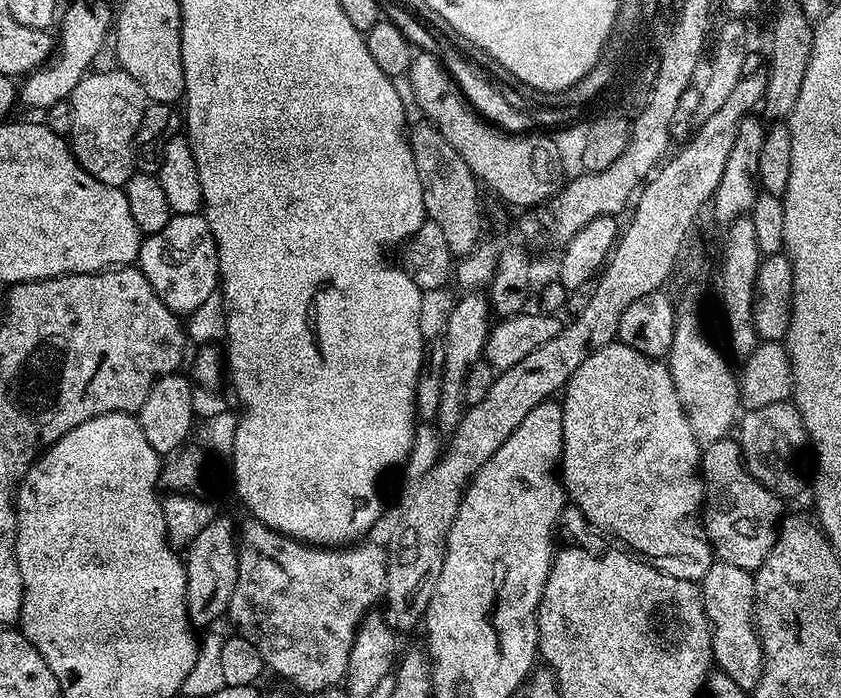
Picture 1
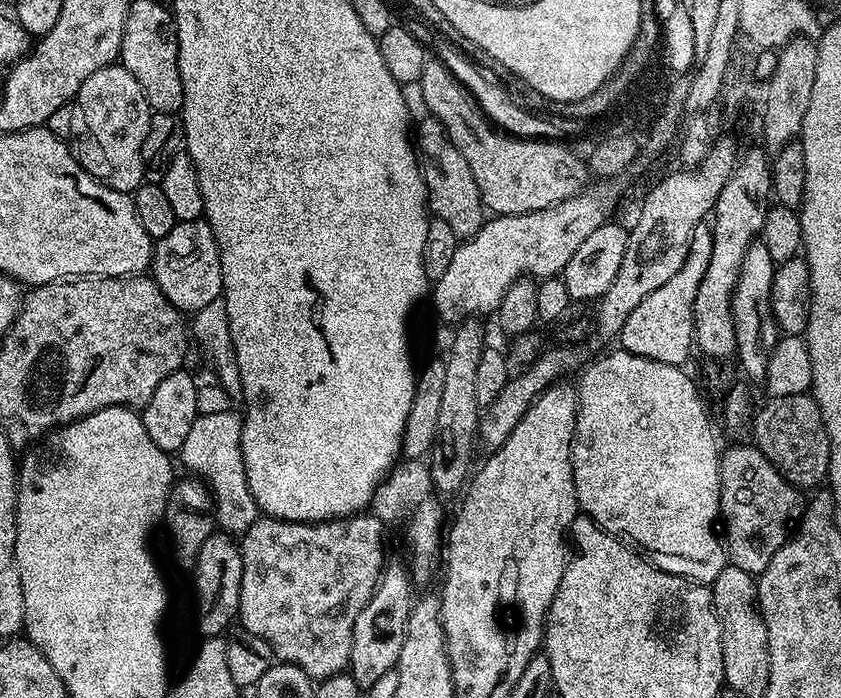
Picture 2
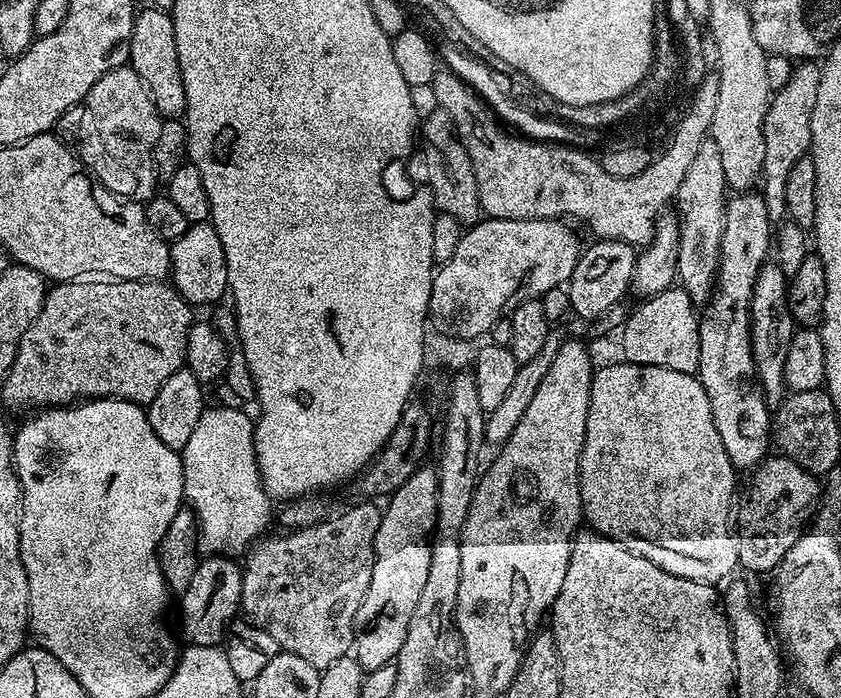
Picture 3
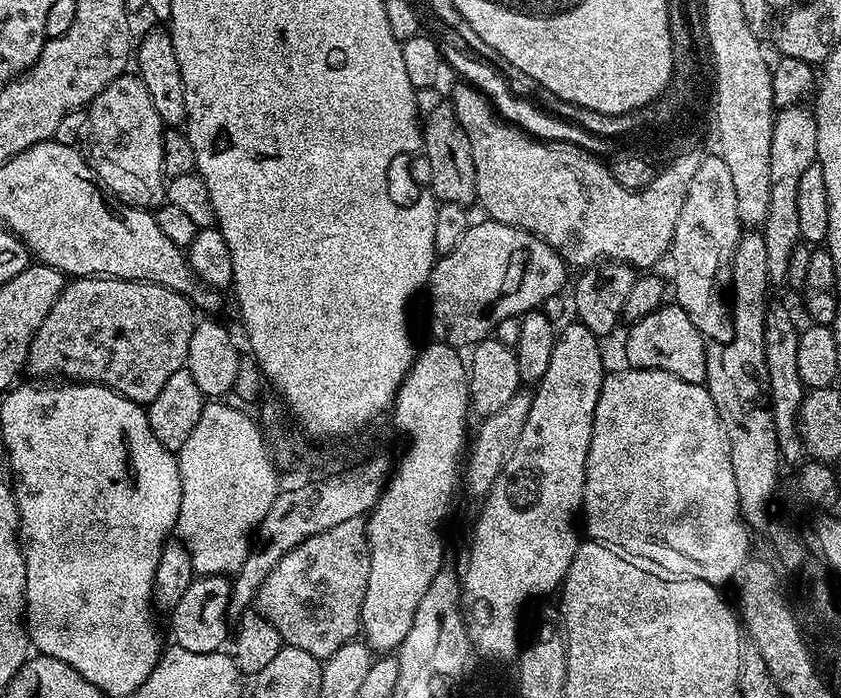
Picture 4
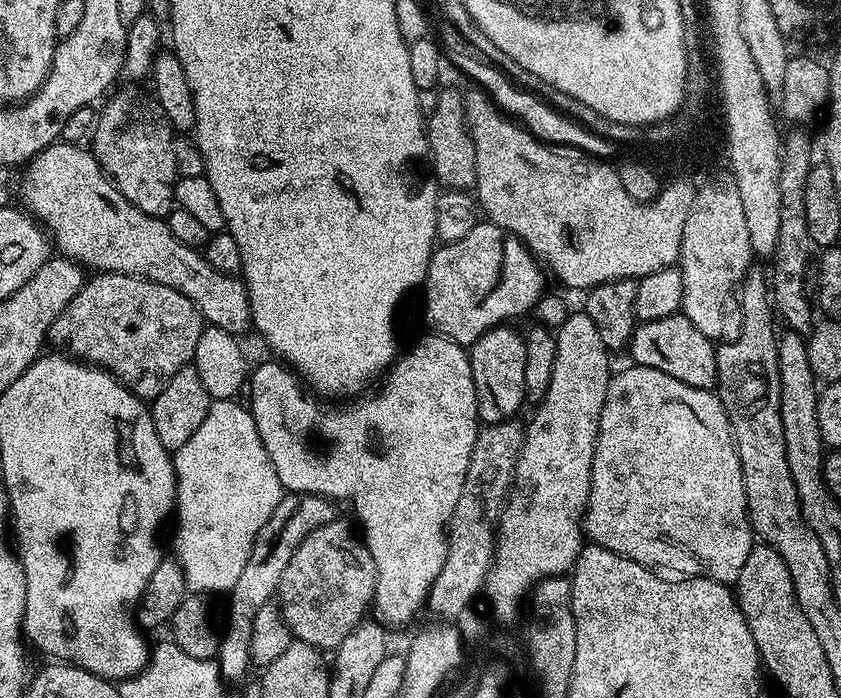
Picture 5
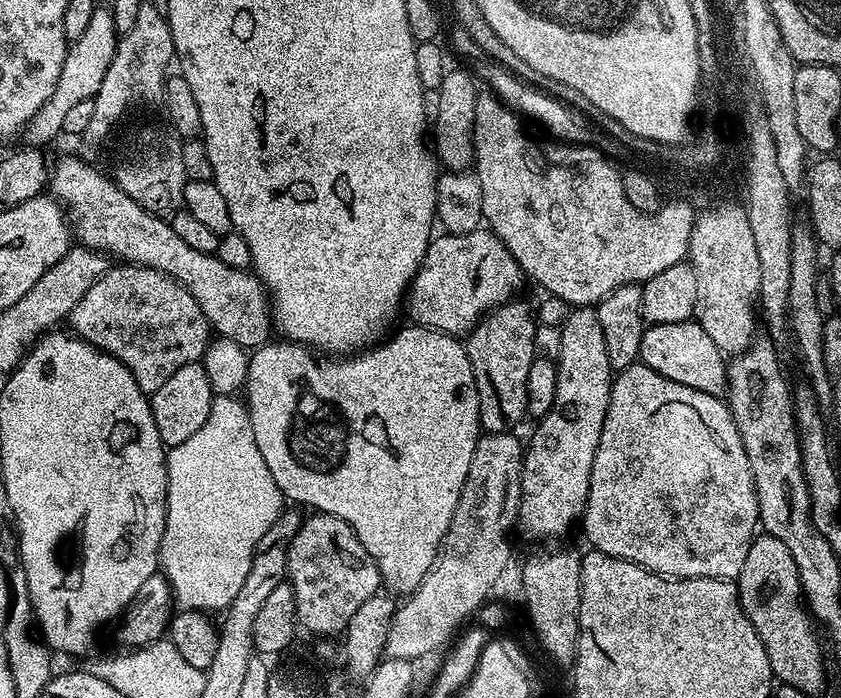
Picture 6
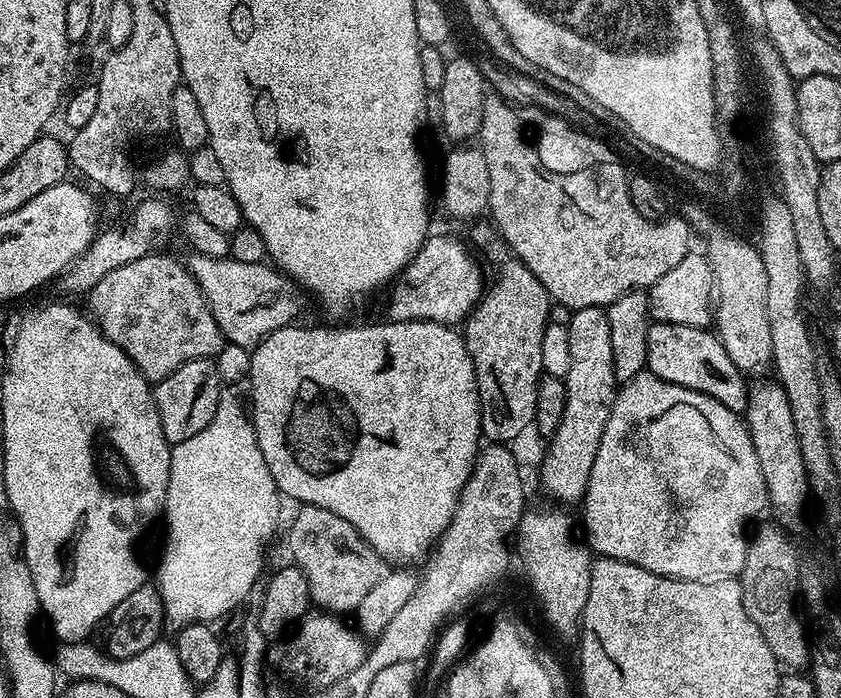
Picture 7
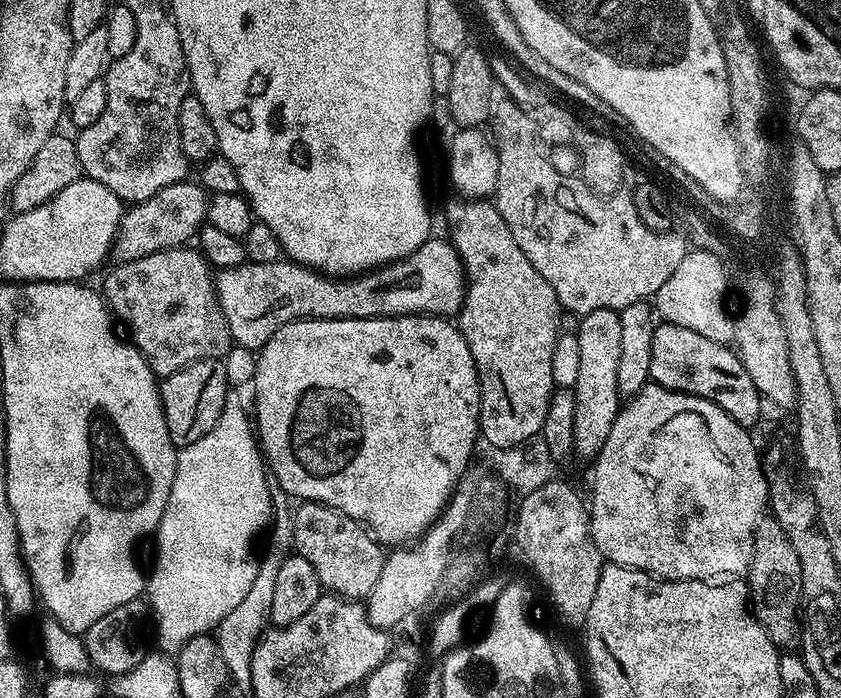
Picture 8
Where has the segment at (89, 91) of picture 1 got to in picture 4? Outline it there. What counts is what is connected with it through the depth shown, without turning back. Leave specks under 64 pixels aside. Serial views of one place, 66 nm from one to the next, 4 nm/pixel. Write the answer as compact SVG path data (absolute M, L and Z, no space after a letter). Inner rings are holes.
M125 74L114 78L114 82L110 82L110 86L102 90L102 94L92 99L86 111L88 113L86 159L92 168L93 176L123 204L149 210L159 208L166 200L166 177L162 166L162 142L166 126L162 118L158 118L158 110L154 110L154 102L150 99L150 90L146 90L139 75Z

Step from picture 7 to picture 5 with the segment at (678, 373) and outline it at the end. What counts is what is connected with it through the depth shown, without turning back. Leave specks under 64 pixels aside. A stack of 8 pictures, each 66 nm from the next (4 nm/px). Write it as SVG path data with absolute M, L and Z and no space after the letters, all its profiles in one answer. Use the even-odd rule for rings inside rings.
M682 314L637 323L632 329L631 352L632 364L662 370L662 374L670 374L670 378L686 382L686 386L711 389L715 385L716 348L706 334L702 334L702 330L698 330L698 326L694 326L694 322Z

